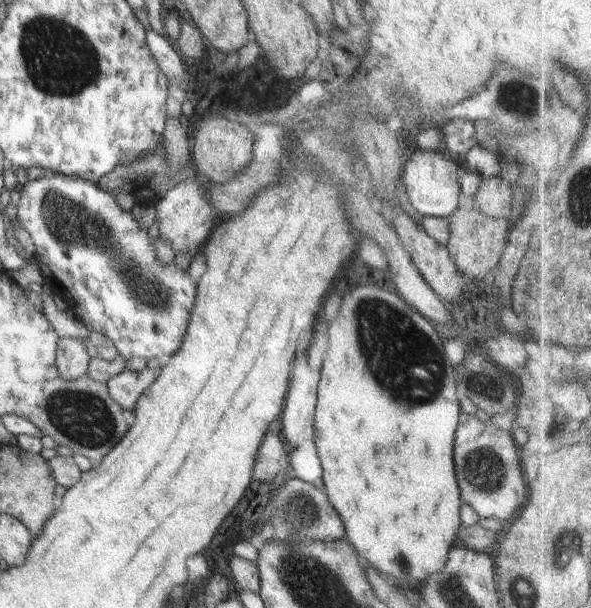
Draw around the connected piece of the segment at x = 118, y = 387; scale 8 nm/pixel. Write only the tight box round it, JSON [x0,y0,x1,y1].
[107,366,158,411]

